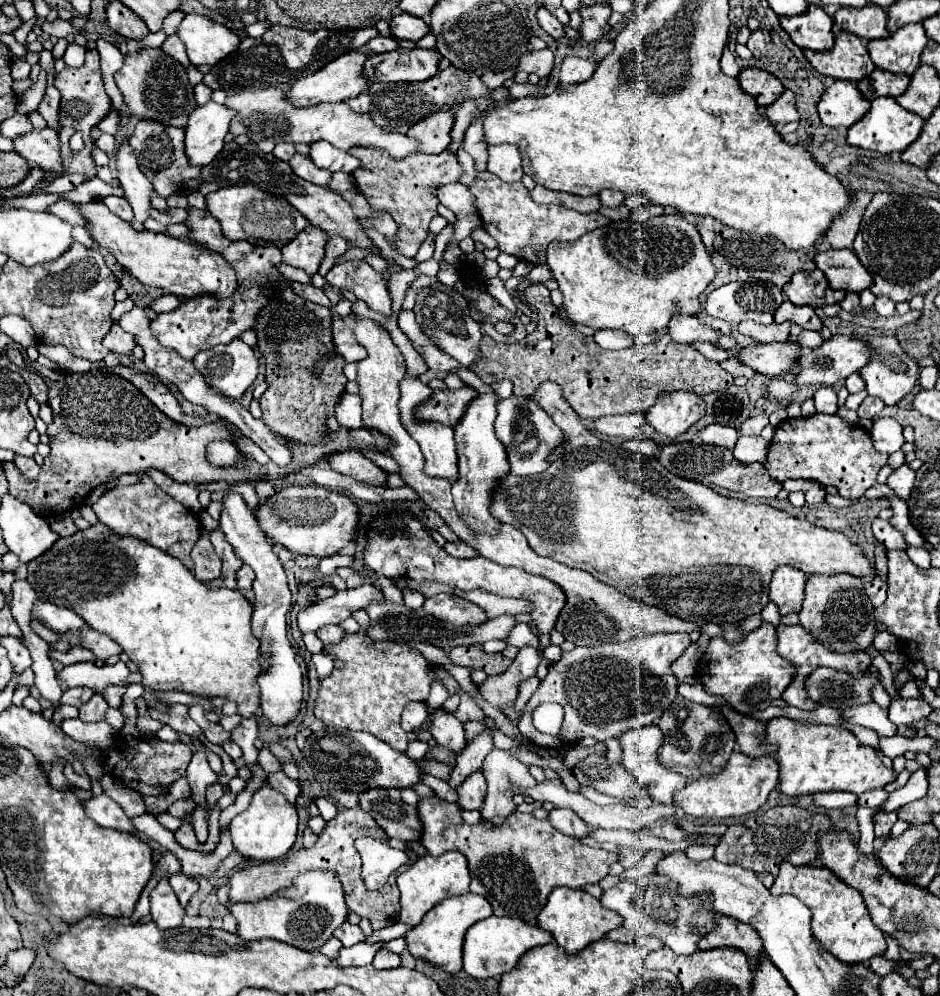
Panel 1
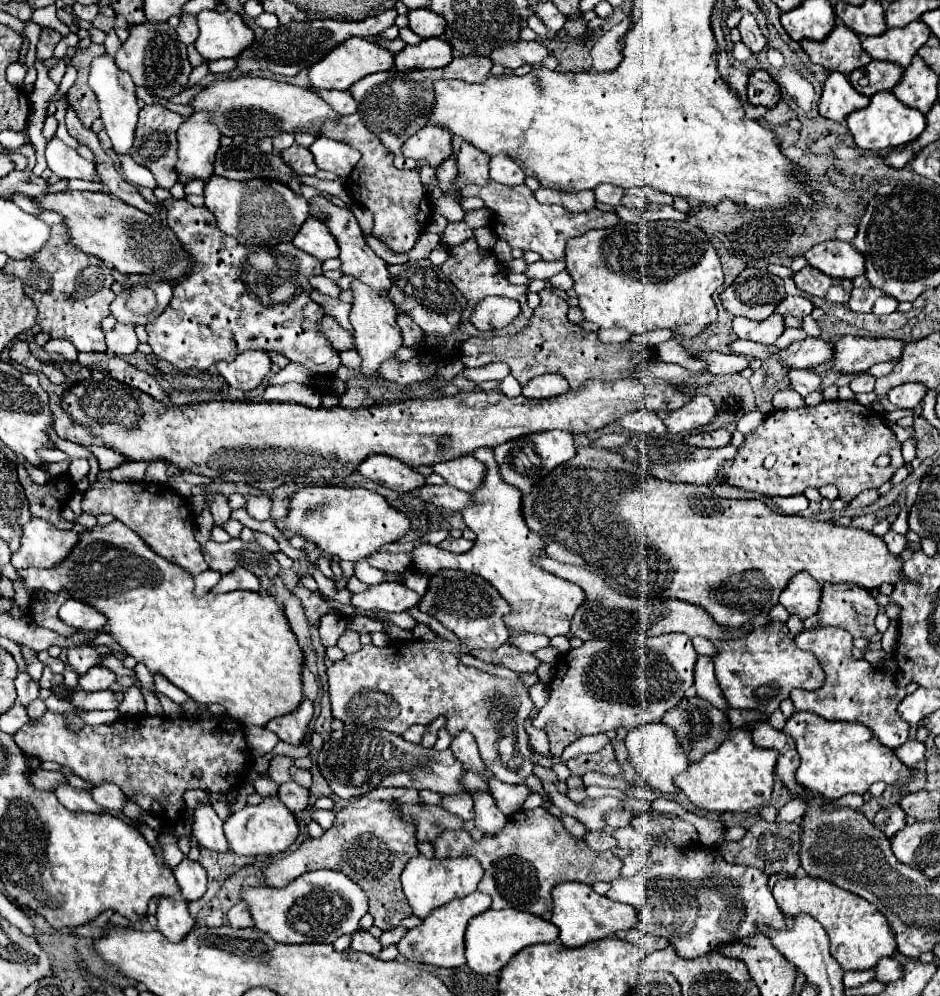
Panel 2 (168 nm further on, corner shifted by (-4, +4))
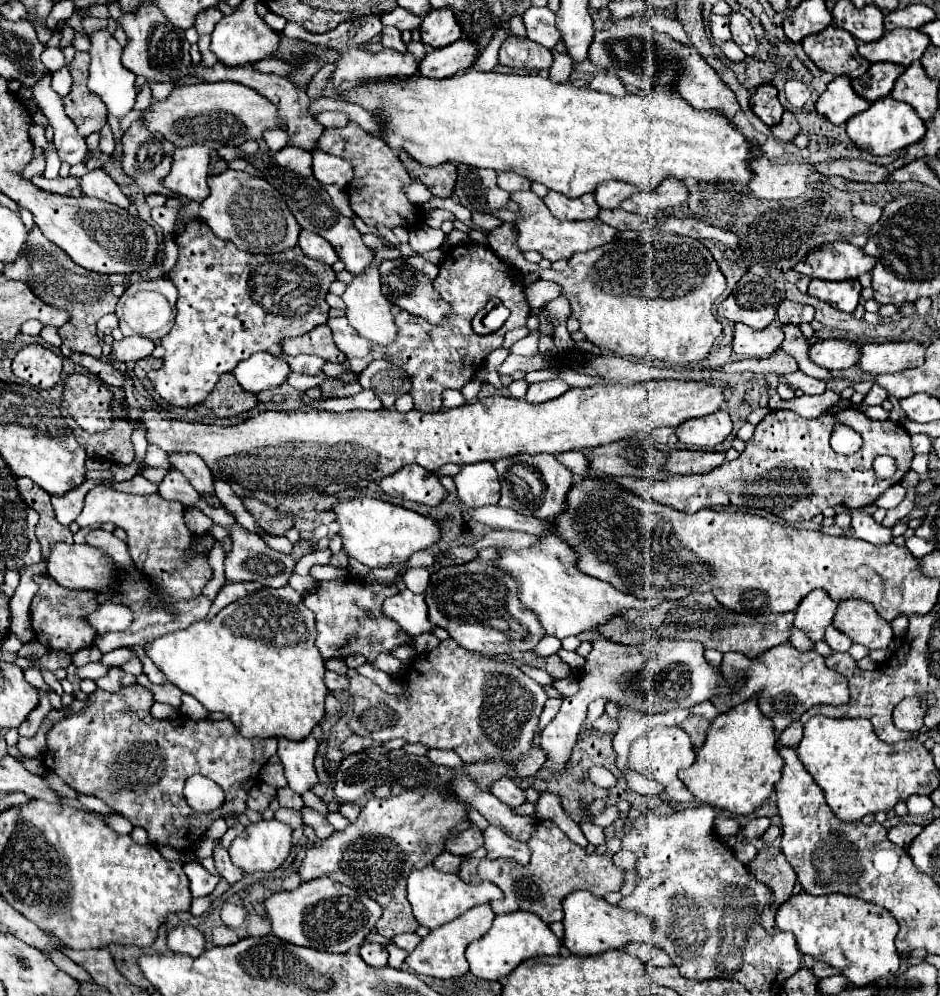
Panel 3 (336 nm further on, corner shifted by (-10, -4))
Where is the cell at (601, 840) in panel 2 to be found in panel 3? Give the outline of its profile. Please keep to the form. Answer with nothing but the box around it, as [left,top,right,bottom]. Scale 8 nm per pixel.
[612,849,636,869]

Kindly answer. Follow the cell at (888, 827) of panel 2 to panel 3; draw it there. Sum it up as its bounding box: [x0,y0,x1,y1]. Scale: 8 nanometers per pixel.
[888,823,922,849]

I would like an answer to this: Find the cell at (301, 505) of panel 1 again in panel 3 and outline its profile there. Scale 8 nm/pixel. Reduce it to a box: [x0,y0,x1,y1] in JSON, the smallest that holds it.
[330,497,440,567]

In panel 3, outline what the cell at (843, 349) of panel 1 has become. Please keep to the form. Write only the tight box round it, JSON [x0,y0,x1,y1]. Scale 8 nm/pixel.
[858,343,924,373]

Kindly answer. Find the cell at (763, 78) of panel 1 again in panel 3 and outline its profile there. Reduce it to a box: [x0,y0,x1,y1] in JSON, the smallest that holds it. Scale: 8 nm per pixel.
[750,85,784,125]

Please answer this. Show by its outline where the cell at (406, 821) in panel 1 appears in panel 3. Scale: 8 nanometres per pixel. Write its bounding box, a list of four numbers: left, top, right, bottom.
[446,827,482,857]

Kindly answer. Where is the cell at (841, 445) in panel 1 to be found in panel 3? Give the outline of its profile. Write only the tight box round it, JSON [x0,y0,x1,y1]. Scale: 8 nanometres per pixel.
[612,407,912,523]

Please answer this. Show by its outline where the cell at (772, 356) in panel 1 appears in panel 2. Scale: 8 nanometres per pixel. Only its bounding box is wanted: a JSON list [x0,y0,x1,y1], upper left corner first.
[780,337,832,369]

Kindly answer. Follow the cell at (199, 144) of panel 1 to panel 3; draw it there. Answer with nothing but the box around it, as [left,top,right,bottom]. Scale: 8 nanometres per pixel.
[162,145,210,201]

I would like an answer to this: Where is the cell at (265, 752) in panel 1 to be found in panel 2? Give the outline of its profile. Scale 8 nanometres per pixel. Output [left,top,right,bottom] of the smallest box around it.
[270,757,294,785]

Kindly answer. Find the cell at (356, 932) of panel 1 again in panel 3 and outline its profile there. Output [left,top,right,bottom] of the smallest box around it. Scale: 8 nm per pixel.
[360,943,388,967]

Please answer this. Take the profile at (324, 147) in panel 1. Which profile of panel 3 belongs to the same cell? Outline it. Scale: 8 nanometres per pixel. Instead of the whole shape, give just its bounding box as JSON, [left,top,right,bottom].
[312,149,354,187]

